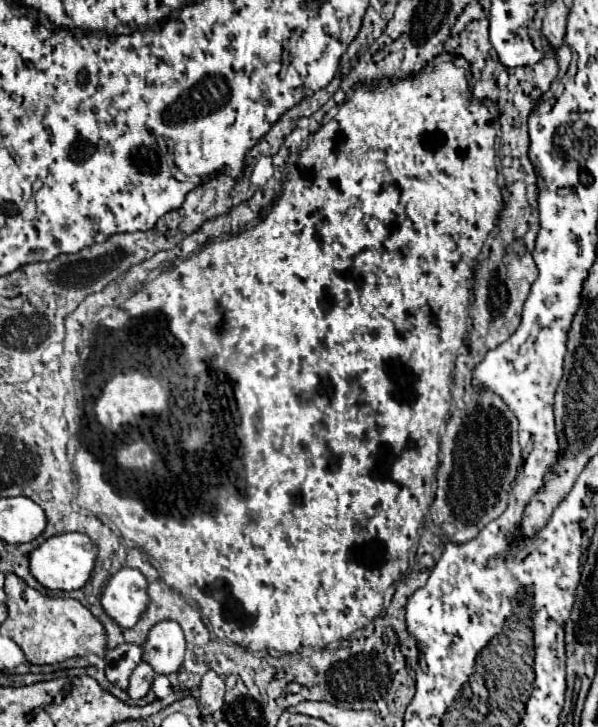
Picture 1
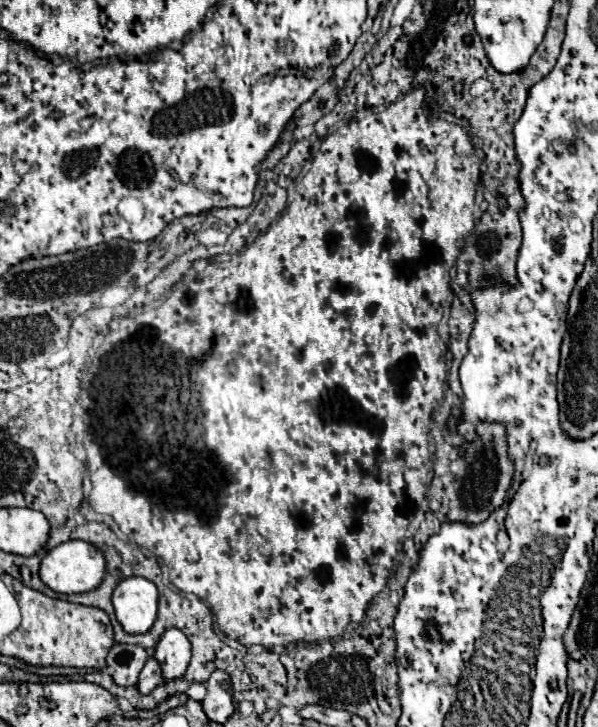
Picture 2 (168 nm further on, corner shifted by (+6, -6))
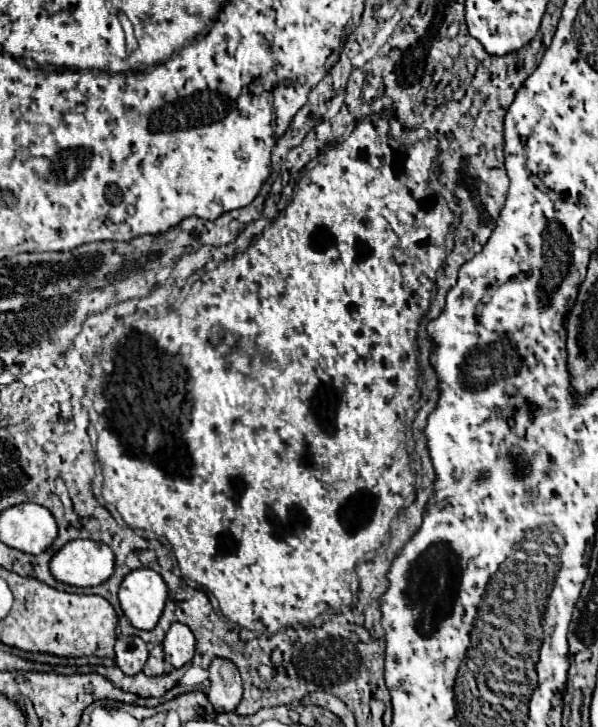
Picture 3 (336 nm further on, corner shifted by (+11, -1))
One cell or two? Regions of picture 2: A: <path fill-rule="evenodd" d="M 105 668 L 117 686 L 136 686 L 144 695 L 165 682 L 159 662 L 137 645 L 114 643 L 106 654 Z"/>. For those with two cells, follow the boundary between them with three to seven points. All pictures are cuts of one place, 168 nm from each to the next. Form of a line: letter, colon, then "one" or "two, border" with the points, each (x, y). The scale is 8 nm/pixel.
A: two, border (151, 655), (144, 662), (138, 673), (136, 685)

